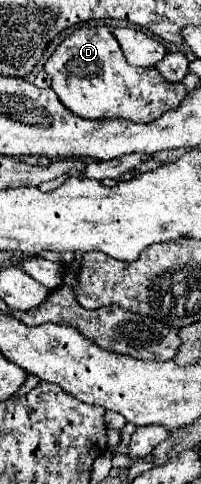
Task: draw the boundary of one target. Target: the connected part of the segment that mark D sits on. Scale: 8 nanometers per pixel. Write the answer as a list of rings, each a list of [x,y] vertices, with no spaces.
[[[84,26],[74,30],[48,58],[44,64],[52,80],[52,90],[60,98],[60,102],[72,110],[72,114],[88,120],[102,120],[102,118],[124,118],[130,122],[152,122],[160,114],[170,108],[176,108],[180,102],[180,90],[172,82],[164,82],[164,76],[156,68],[136,68],[130,66],[120,50],[118,40],[112,36],[108,26]]]

